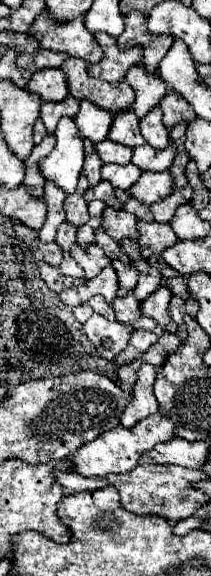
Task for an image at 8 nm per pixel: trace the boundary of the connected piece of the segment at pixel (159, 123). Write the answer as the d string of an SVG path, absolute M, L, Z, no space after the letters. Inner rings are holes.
M155 107L153 111L149 111L149 115L141 117L139 121L141 127L141 135L145 137L145 141L157 149L167 147L169 143L169 129L163 125L163 113L161 107Z

